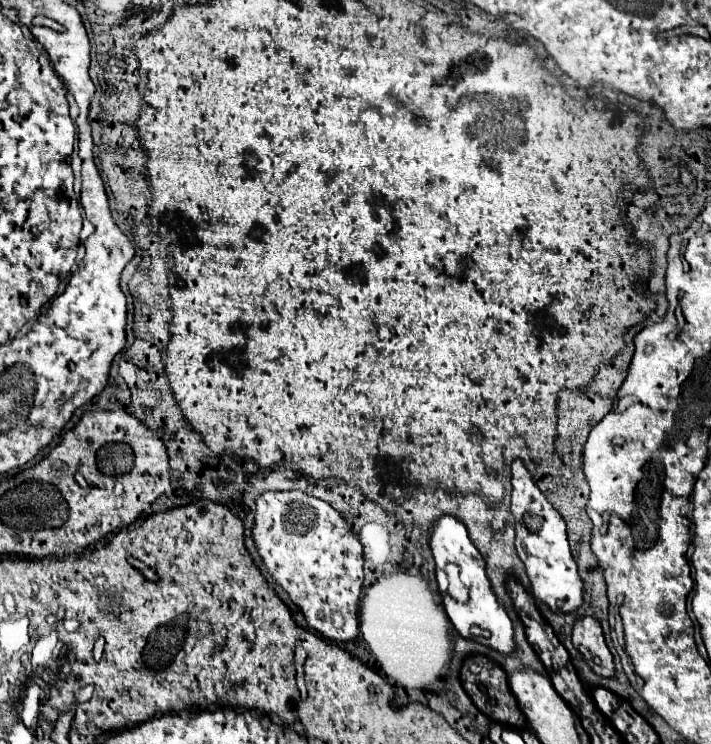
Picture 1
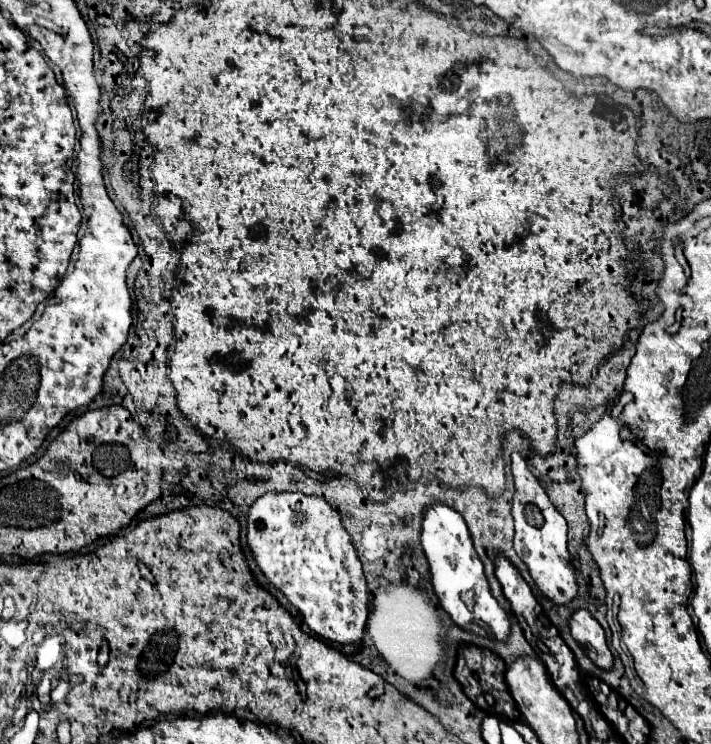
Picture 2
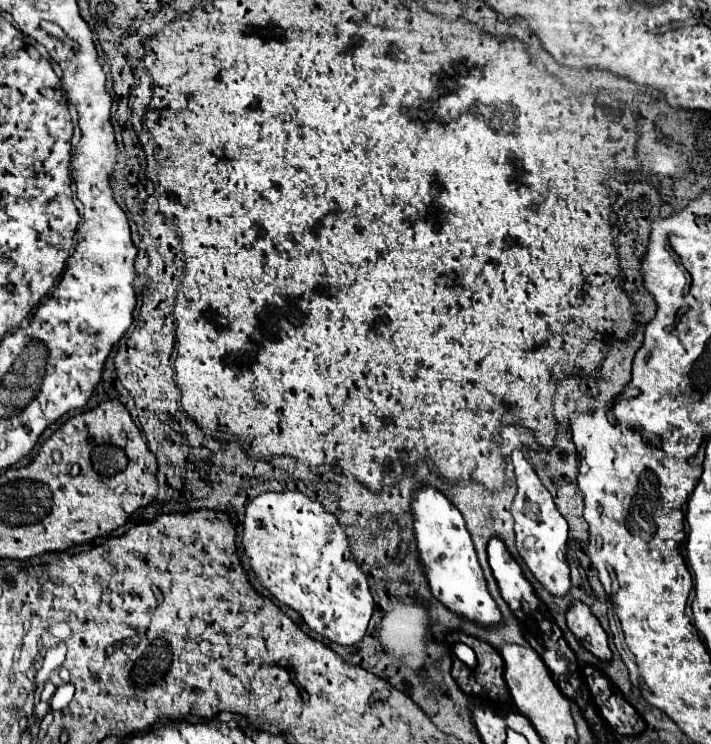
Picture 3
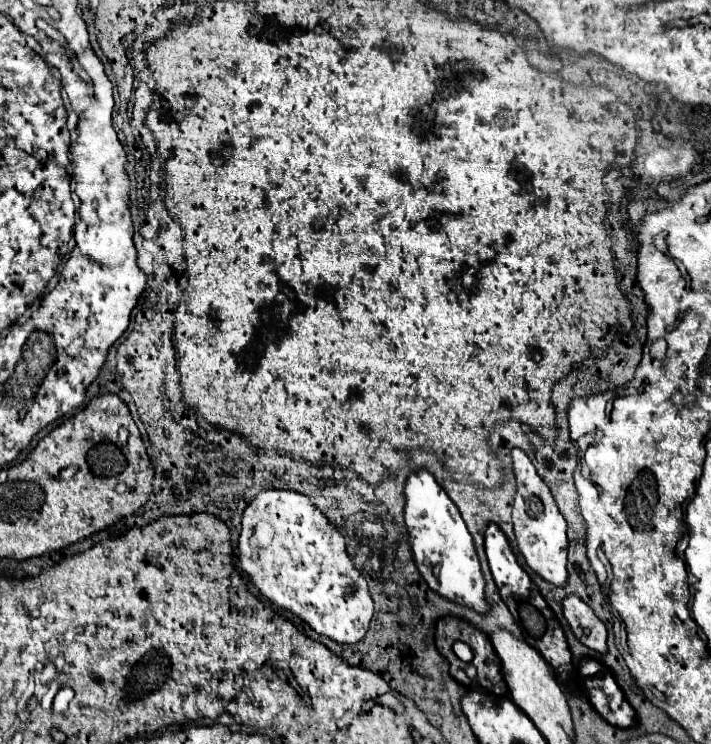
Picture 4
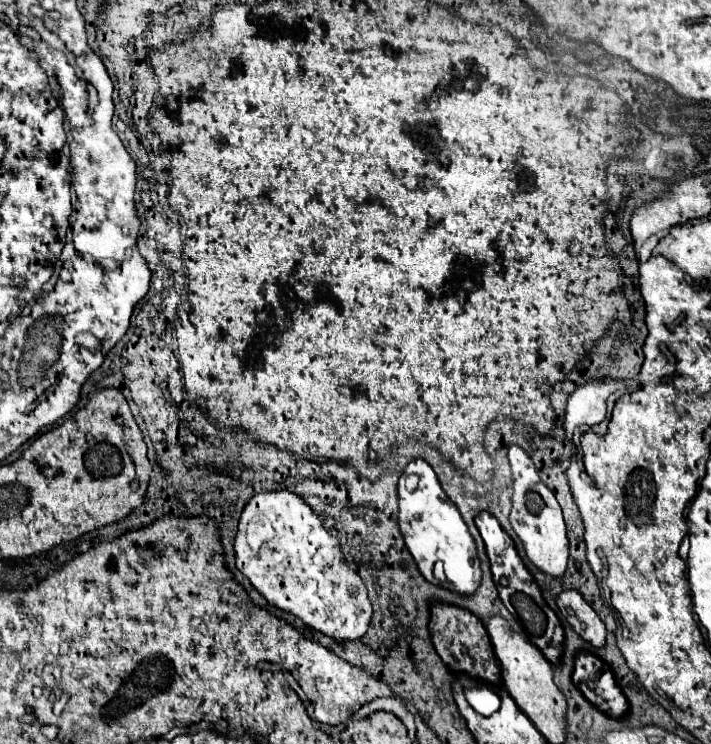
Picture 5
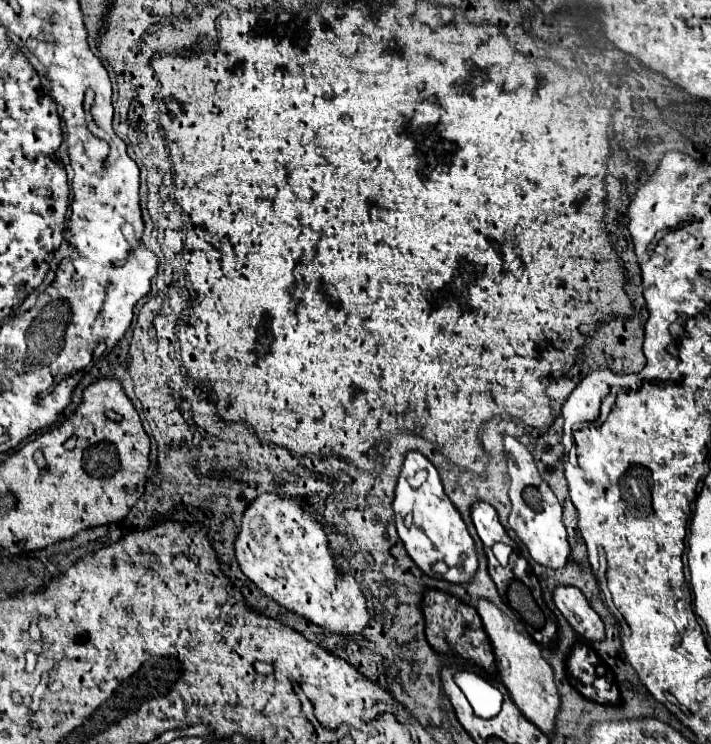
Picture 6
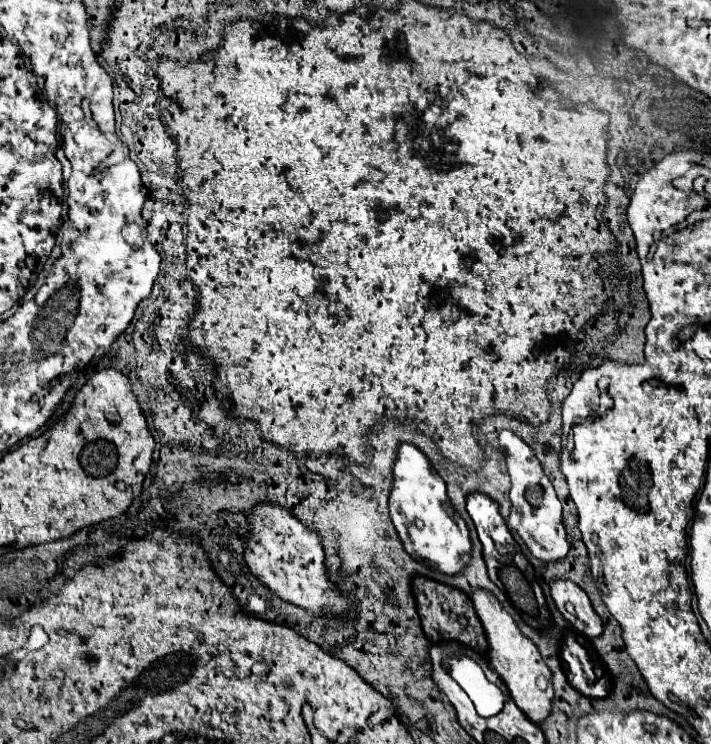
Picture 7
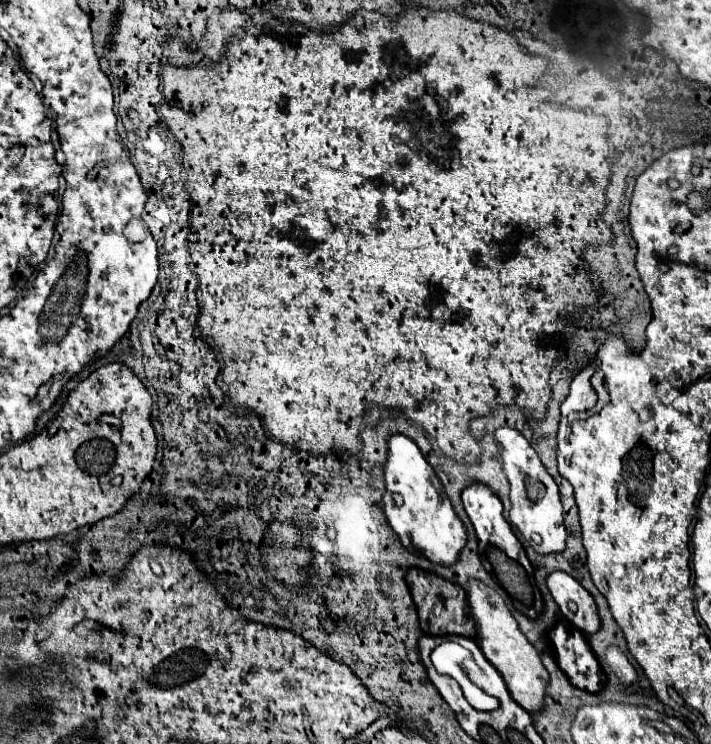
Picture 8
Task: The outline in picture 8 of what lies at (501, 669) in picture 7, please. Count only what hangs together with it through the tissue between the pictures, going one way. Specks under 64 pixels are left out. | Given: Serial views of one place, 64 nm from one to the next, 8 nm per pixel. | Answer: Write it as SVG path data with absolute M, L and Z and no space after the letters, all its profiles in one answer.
M472 578L468 580L468 604L472 610L472 618L476 622L476 638L480 644L480 650L488 658L492 666L498 668L500 676L504 678L510 696L528 712L534 712L542 706L542 698L546 694L546 684L548 684L548 672L540 662L540 656L536 648L526 640L526 636L520 632L514 616L510 614L506 602L502 596L486 586L484 582Z

